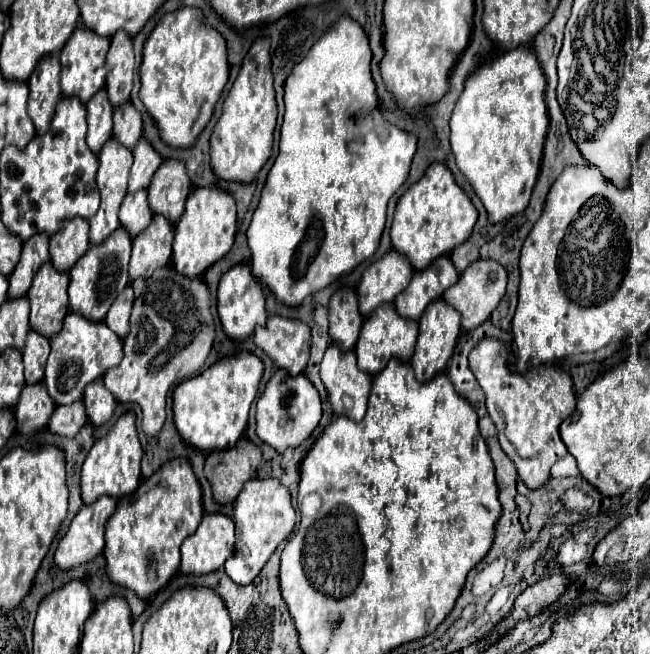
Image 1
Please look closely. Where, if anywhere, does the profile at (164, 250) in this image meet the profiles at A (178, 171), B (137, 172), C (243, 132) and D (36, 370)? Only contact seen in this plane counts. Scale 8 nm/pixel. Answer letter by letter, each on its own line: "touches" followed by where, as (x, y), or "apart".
A: touches (165, 218)
B: apart
C: apart
D: apart

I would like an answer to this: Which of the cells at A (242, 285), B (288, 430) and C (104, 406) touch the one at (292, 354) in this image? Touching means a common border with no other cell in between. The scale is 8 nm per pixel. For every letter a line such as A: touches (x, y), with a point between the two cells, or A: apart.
A: touches (260, 325)
B: touches (290, 373)
C: apart

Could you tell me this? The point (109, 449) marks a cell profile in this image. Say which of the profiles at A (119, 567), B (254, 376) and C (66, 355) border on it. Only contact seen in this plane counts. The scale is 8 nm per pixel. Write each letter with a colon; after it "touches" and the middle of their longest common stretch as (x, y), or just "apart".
A: touches (131, 493)
B: apart
C: apart

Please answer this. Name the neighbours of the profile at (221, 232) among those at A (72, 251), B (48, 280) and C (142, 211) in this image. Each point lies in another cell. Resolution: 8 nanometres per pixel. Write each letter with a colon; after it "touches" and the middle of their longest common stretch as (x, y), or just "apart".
A: apart
B: apart
C: apart

